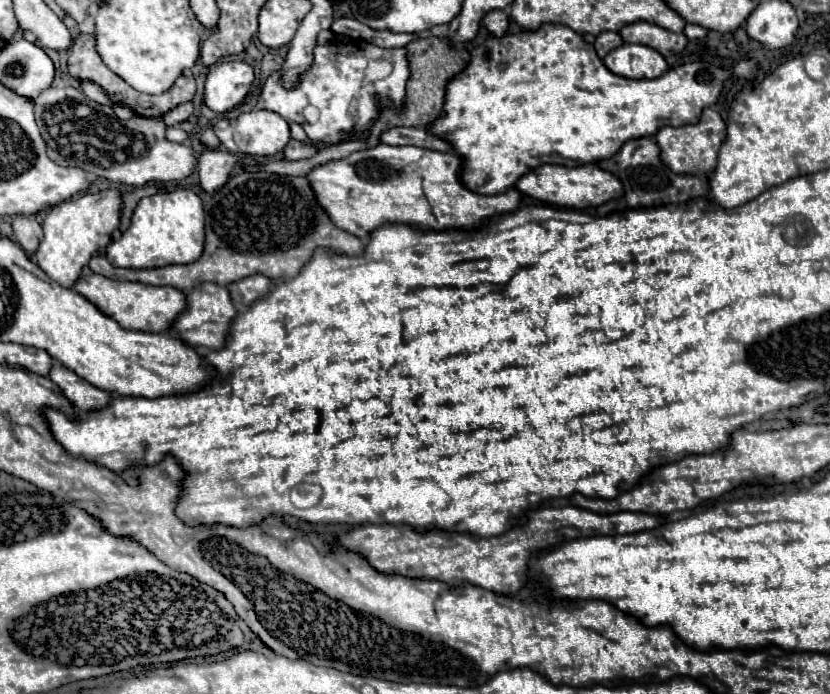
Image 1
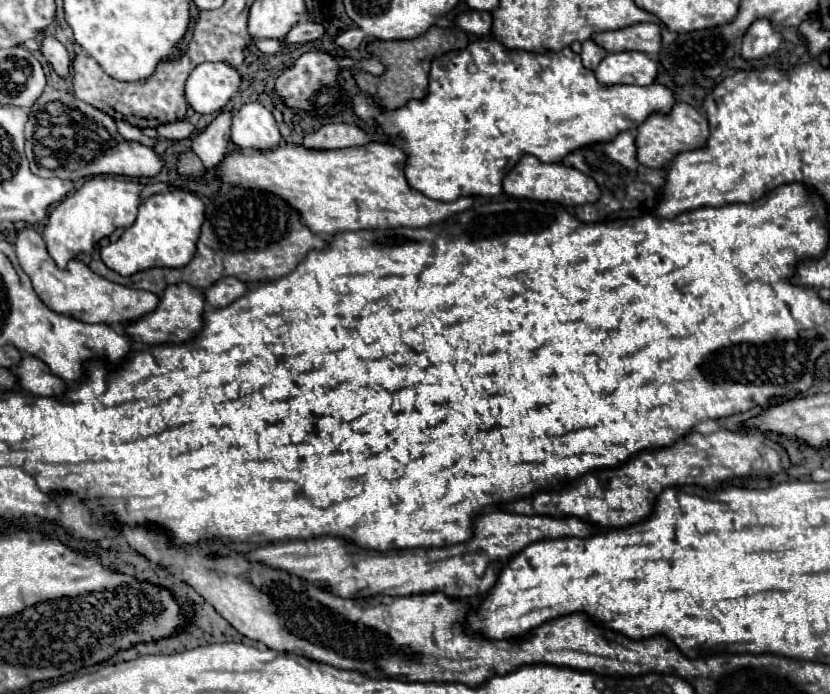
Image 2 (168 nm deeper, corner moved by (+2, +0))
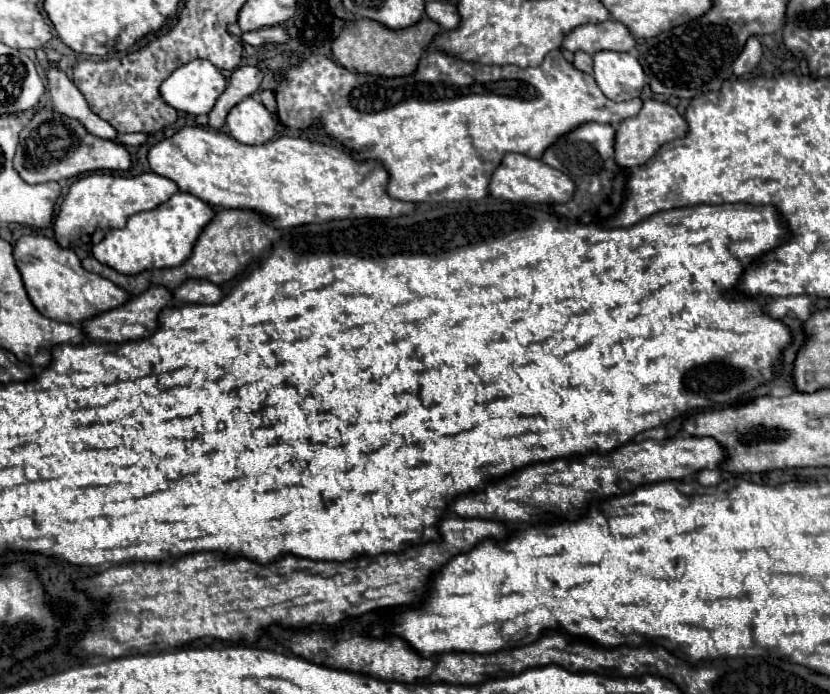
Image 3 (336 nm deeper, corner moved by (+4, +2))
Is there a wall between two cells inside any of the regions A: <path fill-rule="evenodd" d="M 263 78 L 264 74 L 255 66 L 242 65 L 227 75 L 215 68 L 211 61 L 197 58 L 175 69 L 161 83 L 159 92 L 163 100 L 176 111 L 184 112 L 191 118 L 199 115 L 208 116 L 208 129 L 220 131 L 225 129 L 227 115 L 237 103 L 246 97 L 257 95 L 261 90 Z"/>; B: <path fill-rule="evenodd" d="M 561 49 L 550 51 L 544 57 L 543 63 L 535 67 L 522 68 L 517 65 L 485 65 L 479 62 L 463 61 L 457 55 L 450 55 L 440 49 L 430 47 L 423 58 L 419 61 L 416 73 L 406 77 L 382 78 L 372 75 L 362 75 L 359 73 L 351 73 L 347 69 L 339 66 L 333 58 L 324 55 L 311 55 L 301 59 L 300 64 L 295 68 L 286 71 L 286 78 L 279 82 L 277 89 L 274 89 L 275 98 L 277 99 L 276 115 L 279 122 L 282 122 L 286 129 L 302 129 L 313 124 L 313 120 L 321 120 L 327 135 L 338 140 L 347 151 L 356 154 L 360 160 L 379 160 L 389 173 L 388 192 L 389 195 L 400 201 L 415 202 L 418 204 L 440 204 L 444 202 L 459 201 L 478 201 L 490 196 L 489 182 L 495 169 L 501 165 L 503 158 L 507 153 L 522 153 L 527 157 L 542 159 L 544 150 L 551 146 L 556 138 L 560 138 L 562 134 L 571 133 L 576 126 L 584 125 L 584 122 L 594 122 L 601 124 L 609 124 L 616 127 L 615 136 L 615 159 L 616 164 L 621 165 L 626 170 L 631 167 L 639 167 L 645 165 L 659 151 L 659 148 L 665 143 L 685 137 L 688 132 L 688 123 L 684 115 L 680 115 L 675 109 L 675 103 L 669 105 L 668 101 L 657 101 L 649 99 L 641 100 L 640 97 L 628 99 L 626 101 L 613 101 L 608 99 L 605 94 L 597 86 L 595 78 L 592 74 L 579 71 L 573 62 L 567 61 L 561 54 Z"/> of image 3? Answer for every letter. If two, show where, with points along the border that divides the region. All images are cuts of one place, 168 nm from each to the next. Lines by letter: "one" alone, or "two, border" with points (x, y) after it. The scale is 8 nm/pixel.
A: two, border (228, 75), (227, 84), (207, 113), (208, 115)
B: two, border (643, 101), (634, 116), (625, 118), (616, 127)

